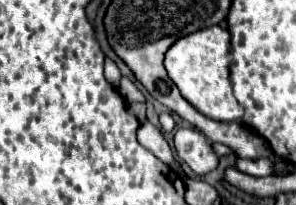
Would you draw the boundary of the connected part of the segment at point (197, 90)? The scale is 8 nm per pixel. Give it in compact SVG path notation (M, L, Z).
M210 26L204 28L200 32L188 34L184 38L180 38L168 52L166 52L166 60L164 66L172 78L172 82L180 88L180 94L204 116L218 120L218 122L234 122L242 118L242 106L240 102L236 102L234 94L232 94L232 82L230 82L230 32L220 28L220 26Z

